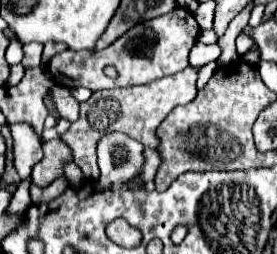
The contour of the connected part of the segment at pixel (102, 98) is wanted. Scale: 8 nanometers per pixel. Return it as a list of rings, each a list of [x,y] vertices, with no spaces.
[[[190,66],[178,74],[166,76],[162,80],[154,80],[144,86],[128,86],[128,88],[112,88],[112,90],[98,90],[94,92],[86,102],[80,104],[80,118],[72,122],[68,132],[60,134],[60,140],[72,150],[74,164],[84,172],[88,180],[96,180],[100,176],[98,164],[96,164],[96,144],[102,134],[108,132],[126,132],[128,136],[142,140],[148,148],[158,148],[160,140],[156,136],[156,128],[160,122],[182,104],[188,104],[196,96],[196,80],[198,80],[198,68]]]

